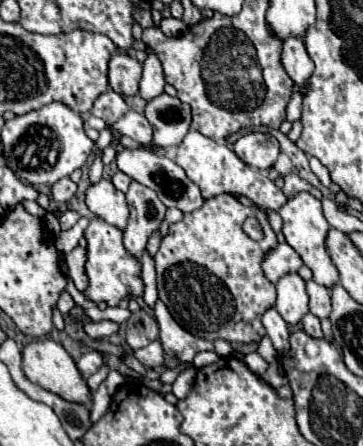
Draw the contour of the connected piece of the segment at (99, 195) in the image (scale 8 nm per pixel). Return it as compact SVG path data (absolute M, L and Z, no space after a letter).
M103 179L87 189L87 207L107 221L109 225L115 225L119 231L125 231L129 221L129 207L125 201L125 195L113 187L111 181Z

